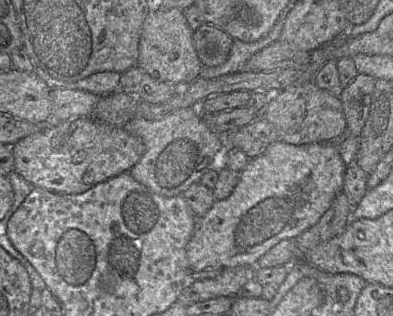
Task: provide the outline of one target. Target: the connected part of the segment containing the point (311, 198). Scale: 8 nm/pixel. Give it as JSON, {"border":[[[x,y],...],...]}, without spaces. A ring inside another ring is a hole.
{"border":[[[276,140],[269,144],[267,148],[258,156],[252,158],[239,174],[239,181],[231,193],[224,200],[215,200],[212,208],[205,216],[197,219],[194,233],[186,247],[186,255],[192,272],[205,270],[223,270],[238,266],[254,267],[257,261],[266,254],[271,248],[282,240],[295,240],[300,234],[313,227],[329,209],[336,195],[342,191],[343,178],[347,165],[343,162],[336,146],[331,142],[310,143],[303,145],[292,145],[282,140]]]}

